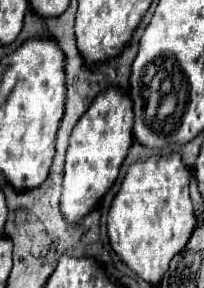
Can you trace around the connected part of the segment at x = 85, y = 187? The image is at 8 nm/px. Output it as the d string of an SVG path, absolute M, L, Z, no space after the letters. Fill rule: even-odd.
M109 87L109 91L101 91L101 95L97 95L97 99L91 103L89 111L81 115L71 131L65 159L61 211L69 223L77 223L81 217L85 217L115 183L119 167L133 143L131 131L133 103L129 103L129 95L119 87Z

